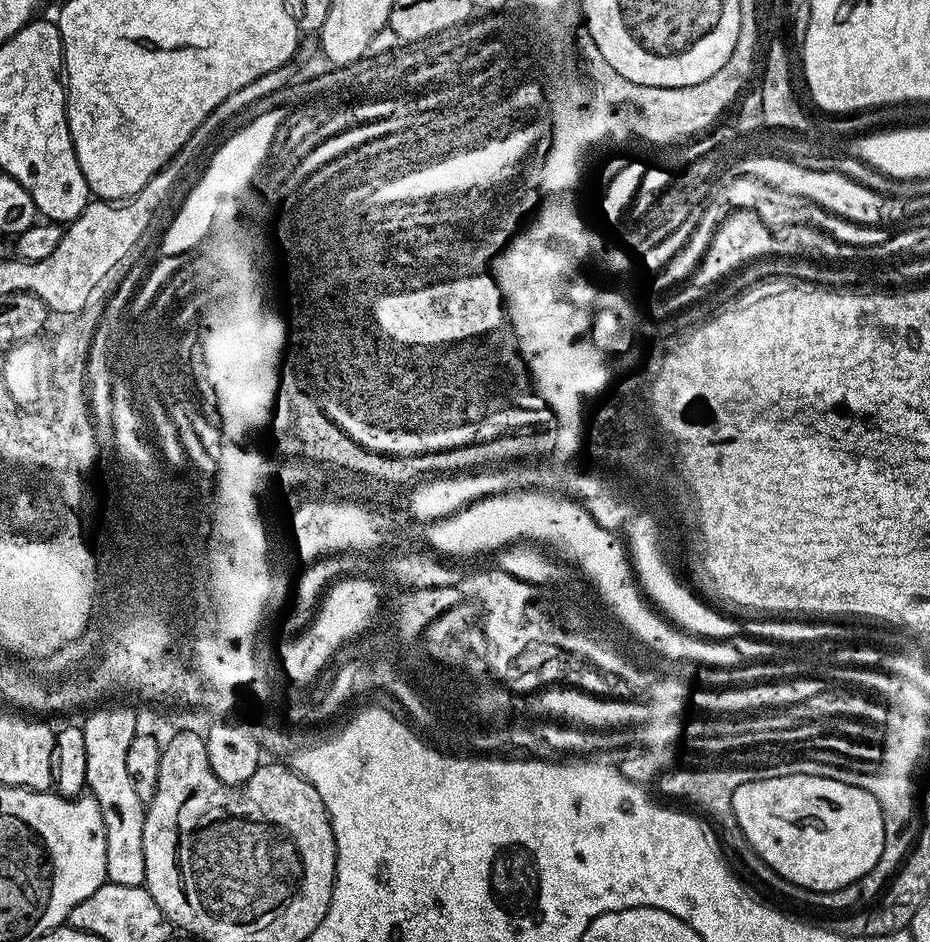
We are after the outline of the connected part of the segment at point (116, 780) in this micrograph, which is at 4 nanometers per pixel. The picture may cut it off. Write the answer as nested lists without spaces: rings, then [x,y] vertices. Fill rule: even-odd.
[[[108,706],[89,711],[89,716],[82,720],[86,738],[86,788],[102,810],[102,822],[106,830],[107,883],[139,888],[146,874],[146,858],[142,854],[146,804],[134,791],[126,768],[127,750],[138,733],[136,716],[128,708],[104,707]]]

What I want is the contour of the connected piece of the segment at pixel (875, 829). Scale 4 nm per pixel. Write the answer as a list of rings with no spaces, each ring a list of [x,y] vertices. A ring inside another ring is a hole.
[[[789,774],[786,778],[757,778],[754,782],[742,782],[742,786],[738,786],[738,790],[734,790],[732,795],[732,815],[735,827],[746,841],[747,847],[753,848],[762,858],[762,862],[766,862],[766,866],[775,870],[782,879],[789,880],[790,883],[810,891],[828,892],[850,886],[851,883],[860,881],[870,870],[874,870],[878,858],[882,858],[884,815],[874,794],[866,794],[866,790],[862,790],[858,786],[846,786],[846,782],[834,782],[834,778],[830,778],[826,774],[821,774],[818,778],[809,778],[807,774]]]

